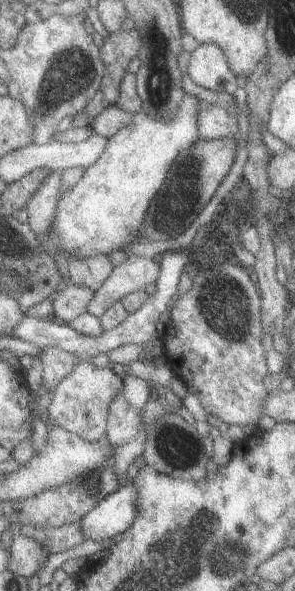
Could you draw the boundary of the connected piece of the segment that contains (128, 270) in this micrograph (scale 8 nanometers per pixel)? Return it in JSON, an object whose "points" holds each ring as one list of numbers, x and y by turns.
{"points":[[133,253,130,254,126,261,122,261,120,265,114,266,114,271,104,281,102,287,94,292,88,304,87,312,94,315,94,317,100,317,106,309,114,305,116,301,120,301,125,295,138,290,145,290,148,285,156,283,159,271,160,267,157,258,152,259]]}

